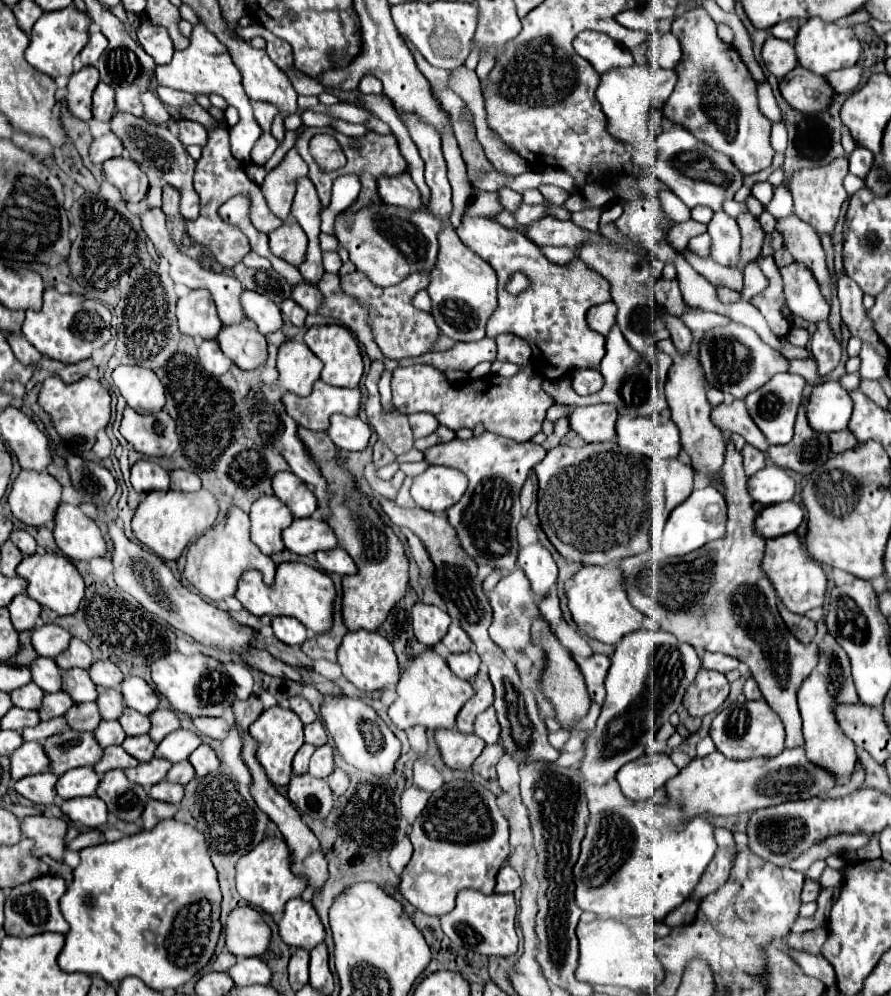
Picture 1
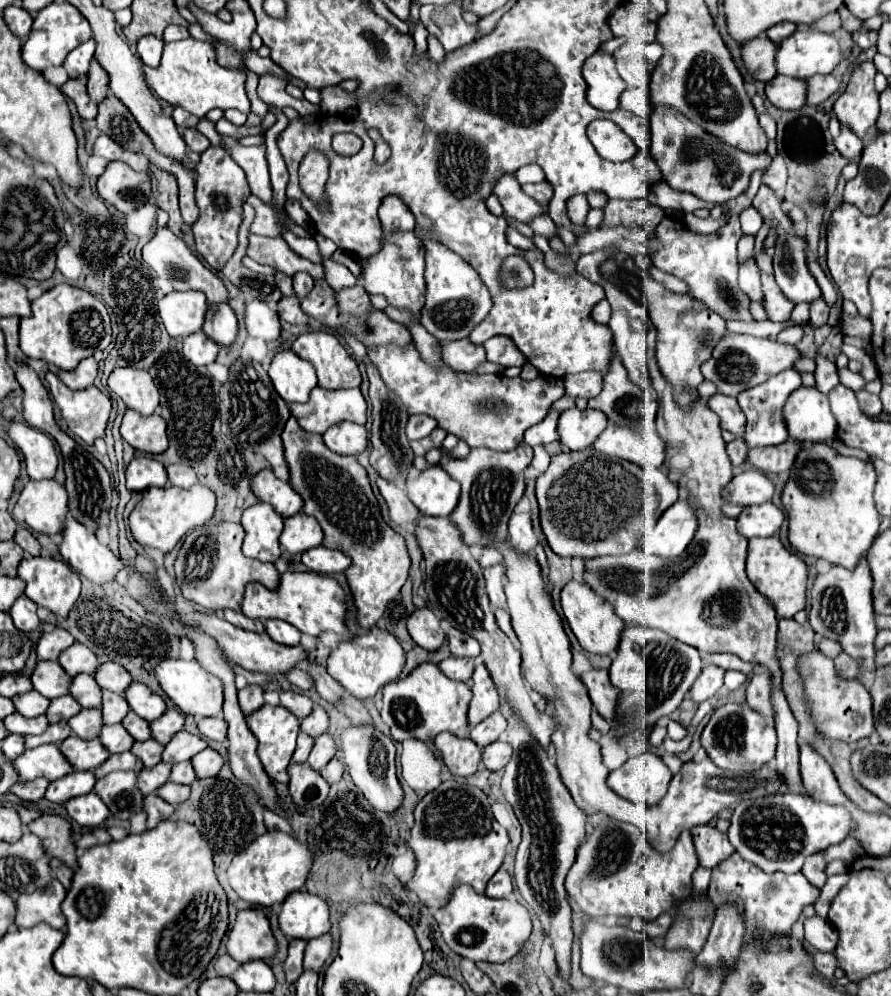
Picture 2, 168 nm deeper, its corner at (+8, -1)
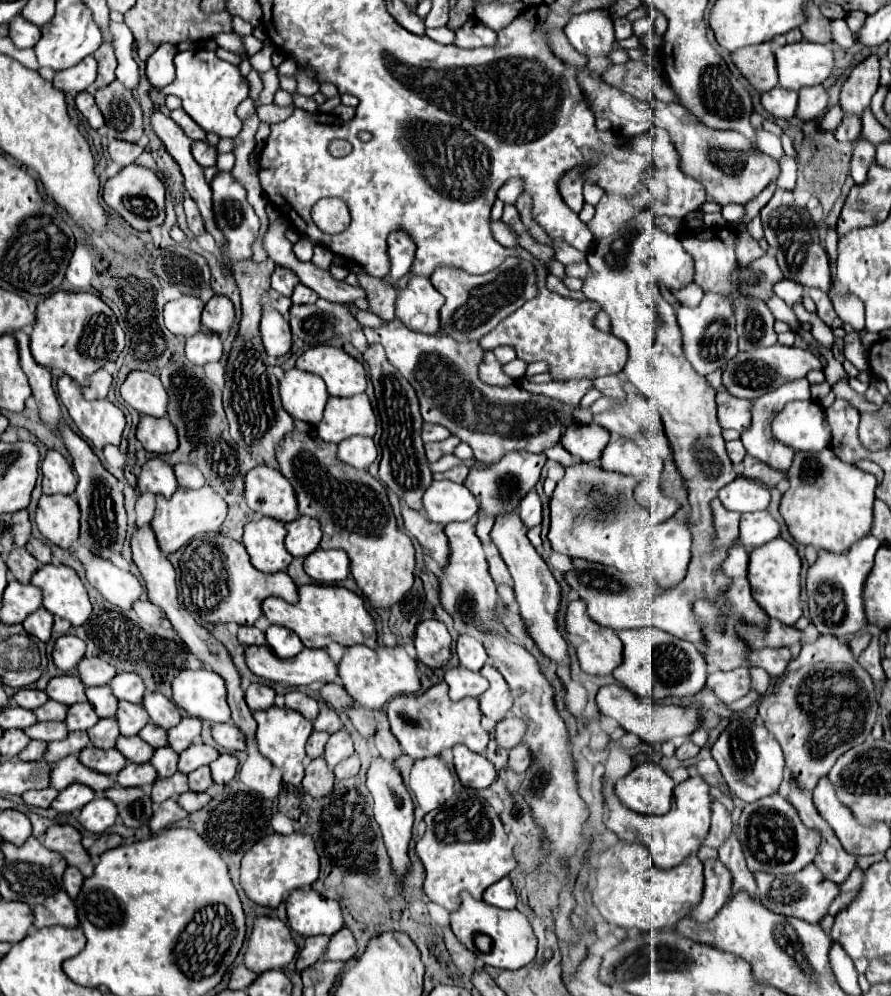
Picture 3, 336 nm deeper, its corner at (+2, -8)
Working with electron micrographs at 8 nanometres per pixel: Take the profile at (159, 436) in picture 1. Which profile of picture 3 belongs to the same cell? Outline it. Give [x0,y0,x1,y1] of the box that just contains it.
[136,417,178,455]

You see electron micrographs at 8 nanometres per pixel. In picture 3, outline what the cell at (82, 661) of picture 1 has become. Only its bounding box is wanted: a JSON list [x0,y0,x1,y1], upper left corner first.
[78,657,116,687]

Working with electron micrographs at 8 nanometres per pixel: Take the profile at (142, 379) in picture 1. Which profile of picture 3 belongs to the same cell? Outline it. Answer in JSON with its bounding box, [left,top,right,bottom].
[120,371,168,417]

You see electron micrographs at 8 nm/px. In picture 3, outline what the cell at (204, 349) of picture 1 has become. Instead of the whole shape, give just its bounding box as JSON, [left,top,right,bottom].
[186,329,222,365]

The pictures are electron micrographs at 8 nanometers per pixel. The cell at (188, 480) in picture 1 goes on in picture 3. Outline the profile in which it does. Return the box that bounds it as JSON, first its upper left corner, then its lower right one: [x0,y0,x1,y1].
[174,465,204,489]

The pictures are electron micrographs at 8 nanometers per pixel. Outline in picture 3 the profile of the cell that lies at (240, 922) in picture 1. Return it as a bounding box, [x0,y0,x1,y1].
[244,917,296,975]

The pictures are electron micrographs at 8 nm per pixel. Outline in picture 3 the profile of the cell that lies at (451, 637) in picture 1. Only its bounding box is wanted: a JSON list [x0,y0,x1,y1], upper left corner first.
[456,635,488,671]

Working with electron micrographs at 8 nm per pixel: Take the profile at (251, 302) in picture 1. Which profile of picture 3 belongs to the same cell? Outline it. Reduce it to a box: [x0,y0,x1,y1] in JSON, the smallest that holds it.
[260,309,290,357]

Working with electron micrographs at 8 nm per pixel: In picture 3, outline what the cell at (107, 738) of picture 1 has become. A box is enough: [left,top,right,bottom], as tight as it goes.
[116,735,154,763]

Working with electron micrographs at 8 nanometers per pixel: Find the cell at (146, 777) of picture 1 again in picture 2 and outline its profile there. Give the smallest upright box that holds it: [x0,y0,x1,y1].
[138,762,172,794]

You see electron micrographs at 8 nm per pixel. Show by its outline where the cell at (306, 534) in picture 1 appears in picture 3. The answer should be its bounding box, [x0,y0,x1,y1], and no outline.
[286,517,322,557]

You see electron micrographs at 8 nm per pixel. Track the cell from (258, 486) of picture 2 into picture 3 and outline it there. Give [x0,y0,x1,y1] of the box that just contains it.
[244,465,300,523]

